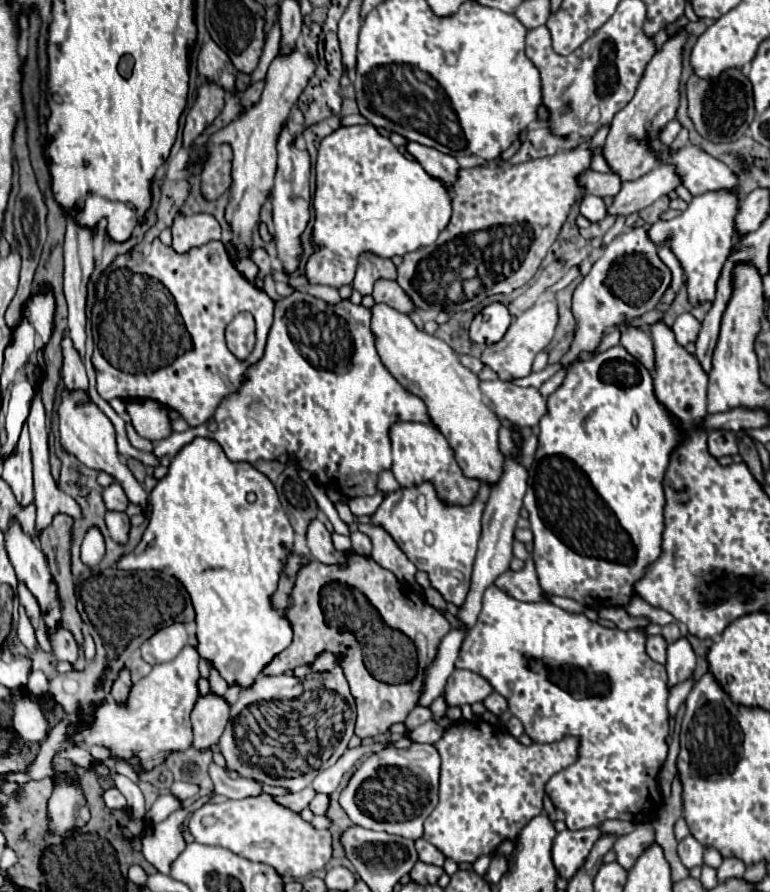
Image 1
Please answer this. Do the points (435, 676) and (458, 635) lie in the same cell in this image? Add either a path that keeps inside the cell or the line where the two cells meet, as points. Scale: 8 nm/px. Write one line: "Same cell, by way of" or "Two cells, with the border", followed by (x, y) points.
Same cell, by way of (446, 656)

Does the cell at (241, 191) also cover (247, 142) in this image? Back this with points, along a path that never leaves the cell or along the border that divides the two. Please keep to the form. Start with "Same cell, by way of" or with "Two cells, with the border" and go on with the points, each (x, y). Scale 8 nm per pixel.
Same cell, by way of (240, 165)

